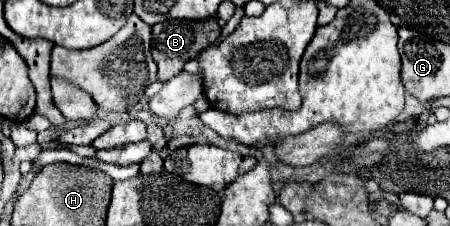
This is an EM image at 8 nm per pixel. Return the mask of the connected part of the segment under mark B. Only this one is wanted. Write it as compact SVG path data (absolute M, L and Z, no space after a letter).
M218 18L206 20L164 20L152 26L152 56L158 64L158 78L162 82L182 72L182 66L192 58L196 58L204 48L208 48L220 36Z

